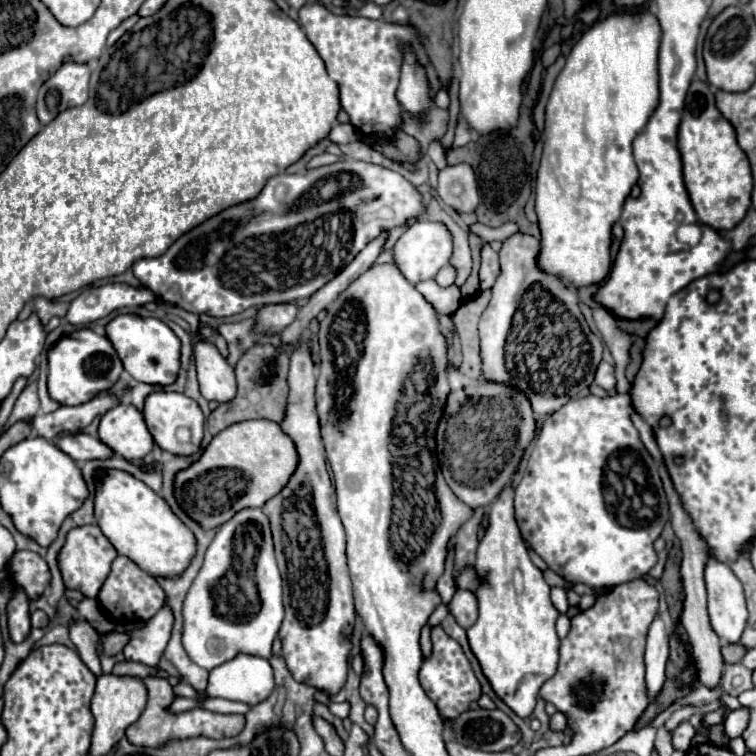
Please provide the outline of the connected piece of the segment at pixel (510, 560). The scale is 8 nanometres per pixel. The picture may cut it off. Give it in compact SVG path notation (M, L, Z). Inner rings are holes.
M505 487L501 495L491 503L489 509L489 527L485 531L485 537L479 543L477 549L477 561L475 561L477 573L485 577L485 583L477 589L477 601L479 601L479 619L473 627L467 629L469 647L473 655L477 657L483 675L491 683L497 697L519 717L531 717L539 689L541 685L553 677L559 663L559 637L555 633L555 621L559 617L559 611L553 607L549 599L549 585L543 579L543 573L531 563L529 551L525 541L521 539L515 513L513 513L513 489Z

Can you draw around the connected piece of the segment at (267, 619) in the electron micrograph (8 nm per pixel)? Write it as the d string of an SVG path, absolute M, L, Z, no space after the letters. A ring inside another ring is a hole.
M243 509L233 519L229 519L225 525L219 527L215 539L211 541L203 567L199 575L195 577L185 603L183 603L183 647L191 661L195 661L203 669L213 669L229 659L233 659L239 653L257 655L269 659L271 643L277 637L277 631L283 621L283 589L281 589L281 575L277 569L275 553L273 553L273 539L269 531L269 519L261 509ZM237 529L251 529L255 531L255 545L259 549L259 557L255 561L255 585L259 593L259 611L255 615L247 615L243 611L233 609L231 617L217 613L215 593L213 587L219 585L219 581L225 577L225 573L231 569L231 557L233 557L233 537Z

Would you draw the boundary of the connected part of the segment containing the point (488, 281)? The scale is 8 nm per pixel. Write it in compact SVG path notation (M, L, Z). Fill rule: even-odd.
M485 243L481 249L481 271L479 271L481 289L491 289L493 283L497 281L499 273L501 273L499 255L489 247L489 243Z

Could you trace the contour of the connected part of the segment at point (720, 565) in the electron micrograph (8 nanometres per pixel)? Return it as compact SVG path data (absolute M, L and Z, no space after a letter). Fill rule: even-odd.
M715 557L705 565L705 585L709 595L709 617L715 633L725 643L737 643L747 627L747 607L741 581L731 567Z

